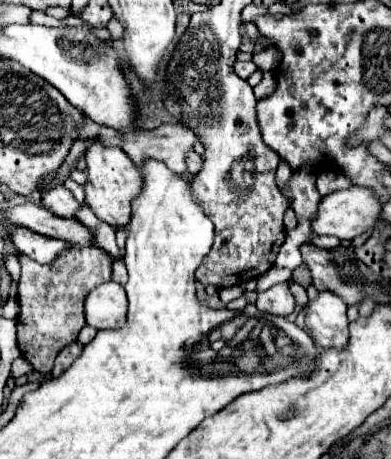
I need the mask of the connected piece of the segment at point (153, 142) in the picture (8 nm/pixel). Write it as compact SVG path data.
M167 123L167 125L161 125L159 129L153 129L153 131L133 131L133 133L119 133L119 131L113 131L113 129L101 129L95 135L95 139L101 141L105 147L121 147L121 151L125 151L127 157L137 167L141 167L149 159L155 159L155 161L163 161L177 175L181 175L187 169L185 153L191 151L193 145L199 141L193 131L185 129L179 123Z

